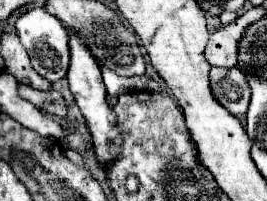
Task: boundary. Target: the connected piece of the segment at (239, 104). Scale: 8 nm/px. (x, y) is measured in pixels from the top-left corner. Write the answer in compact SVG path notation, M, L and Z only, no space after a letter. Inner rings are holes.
M210 68L210 86L214 98L234 116L246 114L250 86L240 68Z

